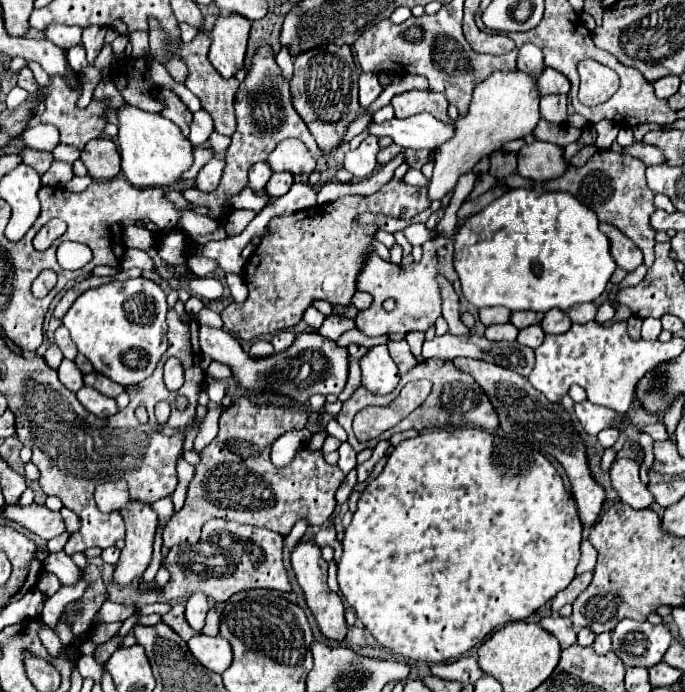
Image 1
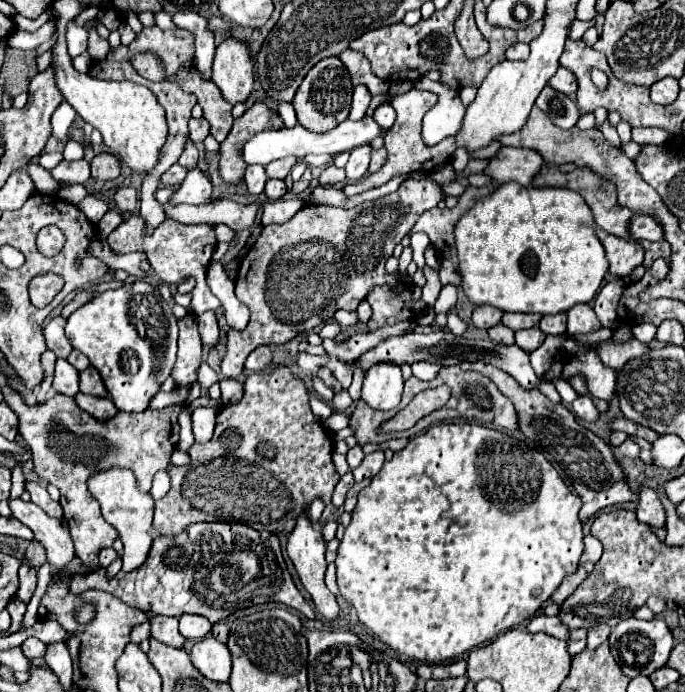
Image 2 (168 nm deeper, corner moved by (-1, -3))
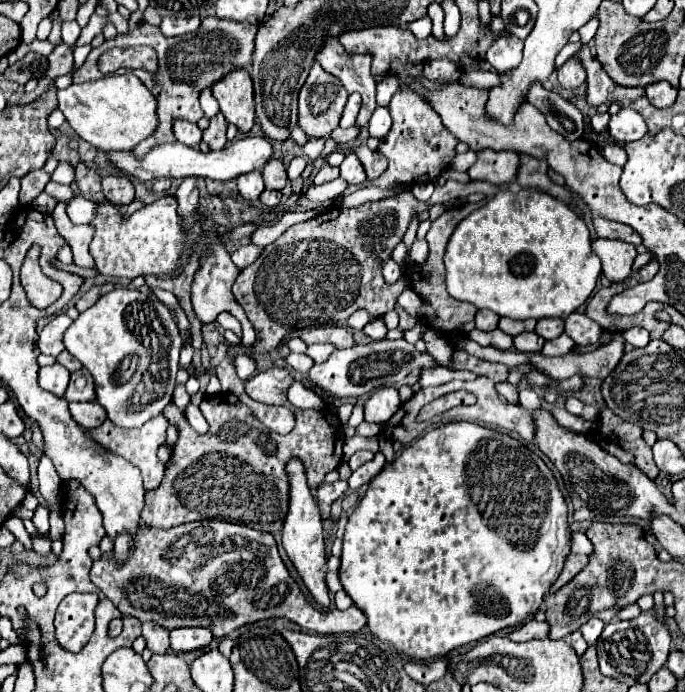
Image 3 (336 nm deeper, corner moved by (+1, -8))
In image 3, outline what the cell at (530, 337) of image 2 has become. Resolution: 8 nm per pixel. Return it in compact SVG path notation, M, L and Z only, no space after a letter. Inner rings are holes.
M521 332L517 336L513 336L513 344L515 344L515 350L519 352L541 352L545 340L541 336L537 336L535 332Z

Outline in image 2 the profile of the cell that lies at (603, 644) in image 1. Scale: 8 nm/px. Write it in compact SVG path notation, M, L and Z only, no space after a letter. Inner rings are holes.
M599 623L597 627L593 627L593 629L589 629L589 635L587 635L587 649L595 649L595 647L599 647L599 645L603 645L603 643L607 643L607 639L609 639L609 633L611 633L611 629L609 629L609 625L607 623Z

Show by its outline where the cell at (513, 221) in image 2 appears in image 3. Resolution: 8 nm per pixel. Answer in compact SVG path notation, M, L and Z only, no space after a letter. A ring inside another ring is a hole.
M499 190L485 206L459 222L445 248L445 286L461 302L471 302L479 310L487 308L513 320L525 318L567 318L595 290L601 276L601 262L591 250L585 222L561 200L529 190Z

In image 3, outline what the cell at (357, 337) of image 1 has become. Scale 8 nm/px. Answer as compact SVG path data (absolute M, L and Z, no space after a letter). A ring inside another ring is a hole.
M290 353L284 361L290 367L293 367L295 370L300 371L302 373L306 373L310 370L310 368L314 365L314 362L309 356L306 354L300 353Z

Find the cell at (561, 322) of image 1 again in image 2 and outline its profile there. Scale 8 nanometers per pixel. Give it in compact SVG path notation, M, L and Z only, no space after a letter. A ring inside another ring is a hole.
M557 313L557 315L545 315L541 319L541 331L545 335L563 335L567 331L567 319L565 313Z

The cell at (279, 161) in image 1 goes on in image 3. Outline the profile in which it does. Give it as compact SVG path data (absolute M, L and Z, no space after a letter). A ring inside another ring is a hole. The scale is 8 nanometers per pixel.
M275 158L269 160L269 164L265 164L261 174L269 190L283 190L283 186L287 184L287 170L281 160L275 160Z

